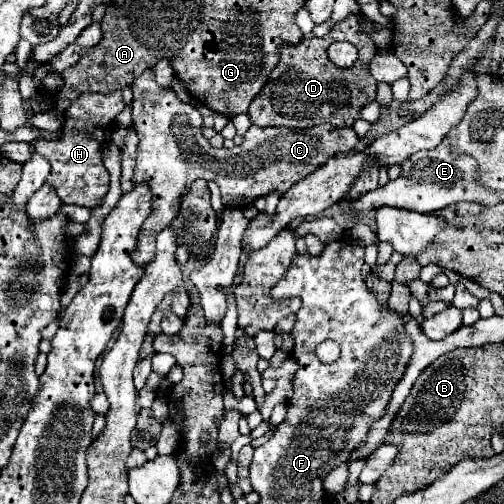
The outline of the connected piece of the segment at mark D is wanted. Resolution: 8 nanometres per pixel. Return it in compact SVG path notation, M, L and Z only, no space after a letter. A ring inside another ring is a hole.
M350 15L340 21L326 37L302 39L296 45L284 43L280 49L280 61L272 69L264 89L252 99L248 107L248 117L252 125L258 127L292 127L306 129L320 123L330 123L332 127L352 127L360 117L366 103L376 99L376 79L372 77L368 65L378 47L364 35L358 27L358 15ZM333 41L348 41L358 47L358 61L350 69L338 69L328 59L326 49Z

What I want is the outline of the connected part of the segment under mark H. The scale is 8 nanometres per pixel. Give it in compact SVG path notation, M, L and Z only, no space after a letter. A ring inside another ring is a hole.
M112 91L108 95L80 93L78 99L64 113L66 119L60 127L58 139L36 139L30 143L32 151L48 159L52 171L46 183L56 189L62 203L82 207L96 207L102 203L110 183L110 175L102 163L102 145L110 139L112 123L116 115L122 113L122 109L122 91Z

